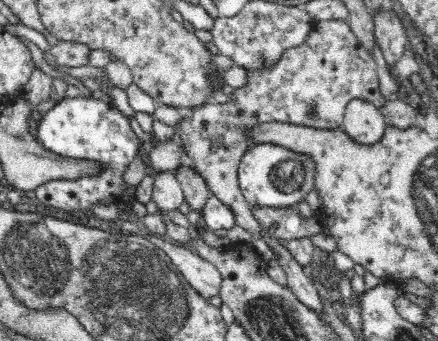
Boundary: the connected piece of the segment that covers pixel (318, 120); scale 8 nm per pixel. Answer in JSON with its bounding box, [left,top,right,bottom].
[176,20,389,315]

